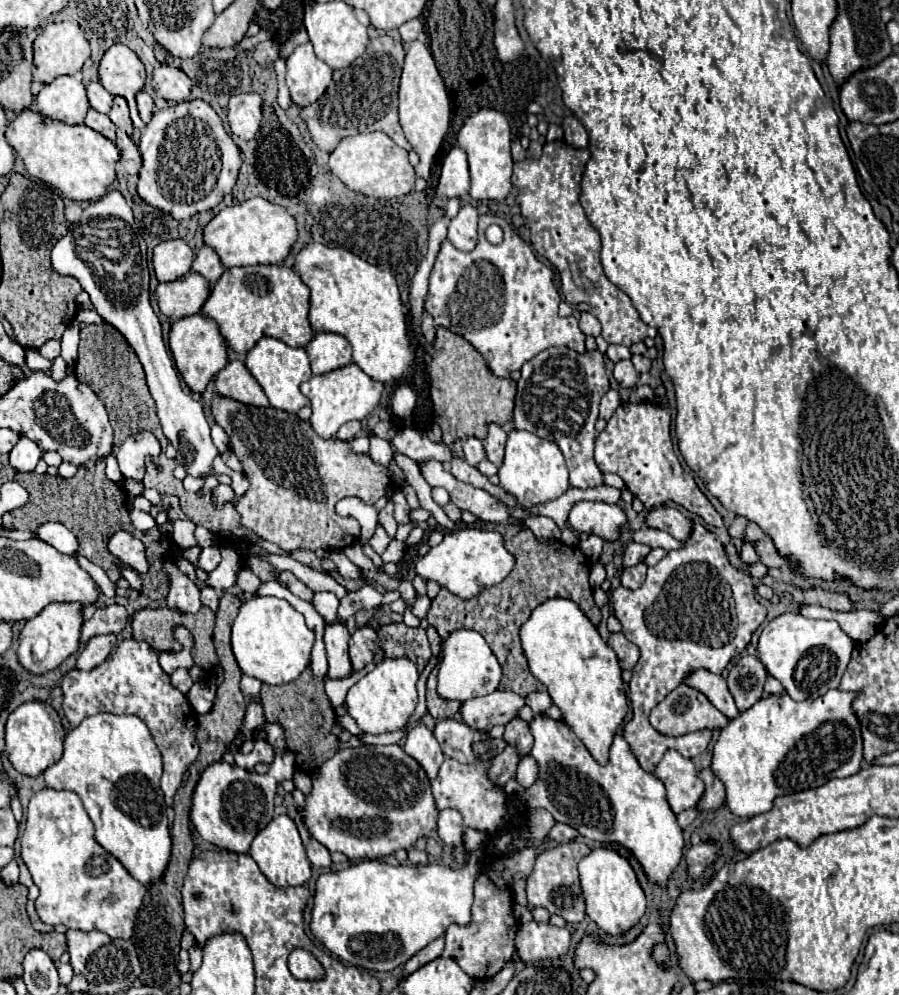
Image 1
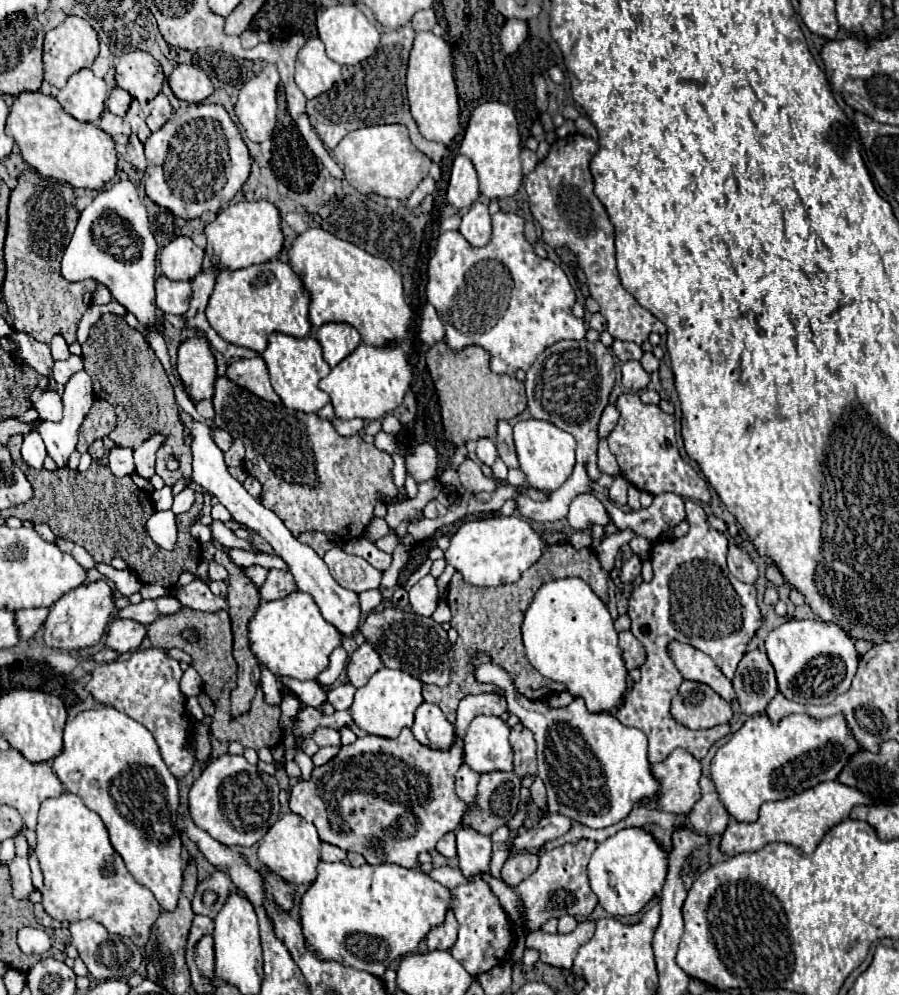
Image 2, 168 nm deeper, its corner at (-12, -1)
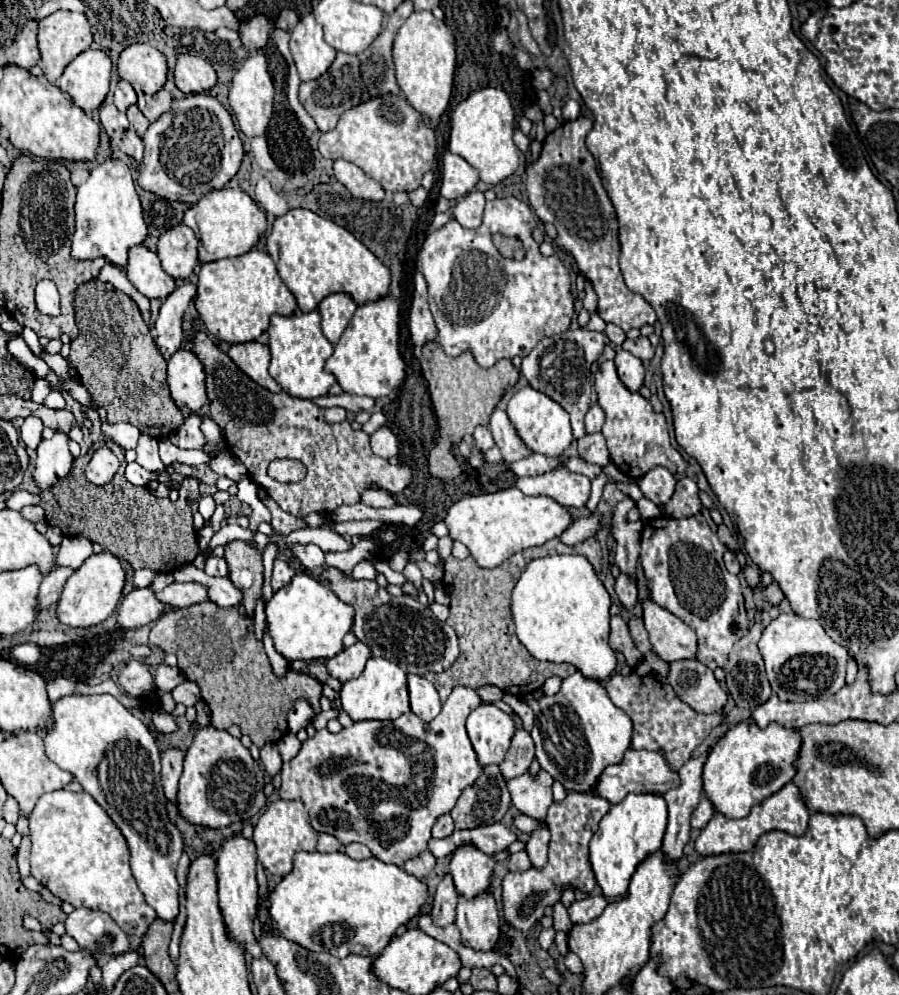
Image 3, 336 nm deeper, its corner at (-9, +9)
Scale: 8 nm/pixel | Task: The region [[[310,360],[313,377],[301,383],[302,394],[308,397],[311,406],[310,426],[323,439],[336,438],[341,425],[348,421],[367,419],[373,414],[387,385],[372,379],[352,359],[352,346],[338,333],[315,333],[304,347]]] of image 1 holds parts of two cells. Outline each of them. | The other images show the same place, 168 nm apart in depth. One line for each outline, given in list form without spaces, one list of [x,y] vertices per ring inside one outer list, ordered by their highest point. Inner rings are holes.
[[[315,333],[304,347],[313,375],[322,375],[353,362],[352,346],[338,333]]]
[[[350,362],[332,372],[313,375],[308,381],[301,383],[300,389],[310,401],[312,411],[310,426],[323,439],[332,439],[336,438],[338,429],[344,423],[352,420],[362,421],[373,414],[377,405],[383,403],[380,397],[384,389],[387,389],[387,385],[372,379],[356,363]]]

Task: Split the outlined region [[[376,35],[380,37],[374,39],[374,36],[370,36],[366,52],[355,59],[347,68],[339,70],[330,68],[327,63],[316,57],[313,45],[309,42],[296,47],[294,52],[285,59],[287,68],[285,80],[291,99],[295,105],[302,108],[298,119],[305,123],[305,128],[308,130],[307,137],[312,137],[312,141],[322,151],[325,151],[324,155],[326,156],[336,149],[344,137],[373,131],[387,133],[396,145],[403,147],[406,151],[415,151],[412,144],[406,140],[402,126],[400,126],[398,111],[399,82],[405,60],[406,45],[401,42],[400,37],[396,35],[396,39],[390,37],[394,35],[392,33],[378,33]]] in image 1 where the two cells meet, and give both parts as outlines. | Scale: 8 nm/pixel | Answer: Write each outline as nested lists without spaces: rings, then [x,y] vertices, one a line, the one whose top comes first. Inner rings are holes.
[[[392,33],[376,35],[380,37],[374,39],[374,36],[370,36],[366,52],[349,67],[333,70],[333,82],[326,92],[300,111],[298,119],[305,123],[307,137],[312,137],[312,141],[325,151],[326,156],[336,149],[344,137],[373,131],[387,133],[396,145],[406,151],[415,151],[400,126],[398,111],[399,82],[406,45],[400,37],[390,37],[394,35]]]
[[[309,42],[296,47],[285,63],[289,93],[300,108],[317,101],[333,82],[333,69],[316,57]]]

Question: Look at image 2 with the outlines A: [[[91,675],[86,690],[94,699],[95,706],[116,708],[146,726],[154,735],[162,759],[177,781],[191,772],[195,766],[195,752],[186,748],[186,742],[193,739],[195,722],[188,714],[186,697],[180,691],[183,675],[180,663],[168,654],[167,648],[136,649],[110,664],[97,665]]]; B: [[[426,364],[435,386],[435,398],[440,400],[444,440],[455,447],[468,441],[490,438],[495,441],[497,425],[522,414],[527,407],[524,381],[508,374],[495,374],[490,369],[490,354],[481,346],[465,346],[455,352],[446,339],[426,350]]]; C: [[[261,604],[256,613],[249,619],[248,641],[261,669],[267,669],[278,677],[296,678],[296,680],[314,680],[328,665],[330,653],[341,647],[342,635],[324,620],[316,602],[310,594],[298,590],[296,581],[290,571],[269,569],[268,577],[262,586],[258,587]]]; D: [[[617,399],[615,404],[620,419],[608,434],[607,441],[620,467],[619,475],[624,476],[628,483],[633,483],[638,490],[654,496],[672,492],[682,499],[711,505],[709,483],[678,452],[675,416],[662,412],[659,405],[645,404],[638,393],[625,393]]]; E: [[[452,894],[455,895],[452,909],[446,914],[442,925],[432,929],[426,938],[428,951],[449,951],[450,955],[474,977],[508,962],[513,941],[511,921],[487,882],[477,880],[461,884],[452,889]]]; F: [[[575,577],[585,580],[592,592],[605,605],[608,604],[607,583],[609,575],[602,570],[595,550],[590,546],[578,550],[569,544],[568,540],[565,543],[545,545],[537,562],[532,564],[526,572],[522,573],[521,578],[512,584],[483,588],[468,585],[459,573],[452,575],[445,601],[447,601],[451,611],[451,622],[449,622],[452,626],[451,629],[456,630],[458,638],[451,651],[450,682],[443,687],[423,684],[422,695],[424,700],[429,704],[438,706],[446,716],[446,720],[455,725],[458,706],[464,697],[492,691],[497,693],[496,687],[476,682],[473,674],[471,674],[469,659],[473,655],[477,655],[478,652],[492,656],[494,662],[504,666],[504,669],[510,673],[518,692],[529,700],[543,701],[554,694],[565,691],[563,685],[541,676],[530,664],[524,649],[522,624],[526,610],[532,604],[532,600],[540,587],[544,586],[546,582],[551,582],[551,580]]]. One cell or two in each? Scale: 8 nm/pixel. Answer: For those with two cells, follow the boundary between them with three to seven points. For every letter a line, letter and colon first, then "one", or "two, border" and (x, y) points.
A: one
B: one
C: two, border (298, 590), (292, 591), (284, 597), (261, 601)
D: one
E: two, border (452, 909), (456, 920), (457, 936), (449, 951)
F: one

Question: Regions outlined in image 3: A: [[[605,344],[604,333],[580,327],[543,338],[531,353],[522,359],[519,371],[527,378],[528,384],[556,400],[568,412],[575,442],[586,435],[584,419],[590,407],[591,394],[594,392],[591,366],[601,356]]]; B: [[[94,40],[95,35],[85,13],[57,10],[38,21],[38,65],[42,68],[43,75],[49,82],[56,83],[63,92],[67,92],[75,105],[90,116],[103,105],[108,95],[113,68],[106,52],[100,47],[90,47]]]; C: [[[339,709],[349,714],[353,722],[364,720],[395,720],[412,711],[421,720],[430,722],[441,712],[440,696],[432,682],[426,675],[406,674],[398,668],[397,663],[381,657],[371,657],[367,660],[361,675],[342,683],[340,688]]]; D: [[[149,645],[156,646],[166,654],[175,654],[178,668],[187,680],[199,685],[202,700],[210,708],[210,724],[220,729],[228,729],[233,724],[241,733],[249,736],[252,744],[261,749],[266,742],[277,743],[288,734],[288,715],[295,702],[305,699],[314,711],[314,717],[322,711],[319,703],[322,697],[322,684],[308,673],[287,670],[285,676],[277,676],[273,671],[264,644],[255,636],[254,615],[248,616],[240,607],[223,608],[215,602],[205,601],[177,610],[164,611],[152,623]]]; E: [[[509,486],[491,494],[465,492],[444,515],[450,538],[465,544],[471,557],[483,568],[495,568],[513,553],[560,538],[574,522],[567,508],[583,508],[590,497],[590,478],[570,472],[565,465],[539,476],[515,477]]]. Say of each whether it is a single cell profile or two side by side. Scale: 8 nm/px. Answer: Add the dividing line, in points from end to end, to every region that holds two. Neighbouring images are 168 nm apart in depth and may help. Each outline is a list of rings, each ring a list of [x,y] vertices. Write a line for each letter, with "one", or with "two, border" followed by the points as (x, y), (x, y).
A: one
B: two, border (89, 47), (84, 49), (64, 69), (56, 79), (56, 82)
C: two, border (406, 674), (406, 688), (410, 710)
D: one
E: two, border (512, 483), (528, 495), (548, 495), (567, 507)

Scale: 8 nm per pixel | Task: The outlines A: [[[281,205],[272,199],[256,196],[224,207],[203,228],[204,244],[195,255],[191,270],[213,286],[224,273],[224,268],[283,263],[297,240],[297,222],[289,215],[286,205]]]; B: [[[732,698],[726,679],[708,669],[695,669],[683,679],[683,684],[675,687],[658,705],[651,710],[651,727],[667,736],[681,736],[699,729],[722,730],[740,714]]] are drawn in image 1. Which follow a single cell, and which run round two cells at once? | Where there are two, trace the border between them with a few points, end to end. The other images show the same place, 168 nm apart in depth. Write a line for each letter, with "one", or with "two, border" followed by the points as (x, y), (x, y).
A: two, border (203, 245), (210, 246), (225, 267)
B: two, border (683, 684), (688, 684), (699, 690), (729, 719)

